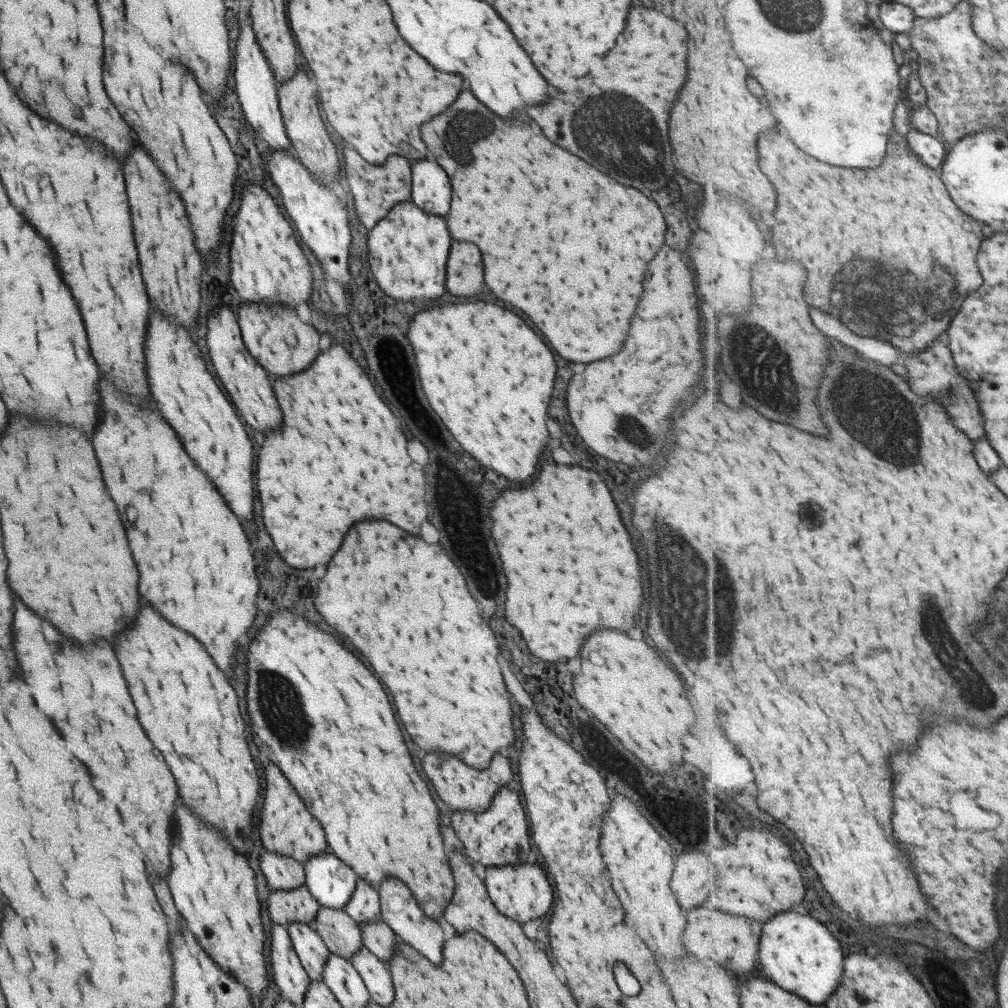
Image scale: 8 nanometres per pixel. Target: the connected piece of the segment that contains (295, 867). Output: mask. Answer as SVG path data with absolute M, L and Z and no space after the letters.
M263 848L259 861L272 890L294 890L306 882L303 865L294 858Z

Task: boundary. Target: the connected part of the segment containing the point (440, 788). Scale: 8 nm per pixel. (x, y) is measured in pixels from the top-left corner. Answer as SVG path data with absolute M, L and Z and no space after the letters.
M428 754L424 758L422 766L424 766L426 776L434 784L434 790L436 790L438 798L454 810L484 812L491 805L496 793L501 789L500 786L514 785L510 760L506 760L500 754L496 754L488 768L484 770L472 770L470 766L466 766L464 762L460 762L458 758L454 758L450 754Z

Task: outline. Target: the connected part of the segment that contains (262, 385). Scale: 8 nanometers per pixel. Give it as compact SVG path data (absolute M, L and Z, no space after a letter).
M228 306L210 311L206 334L210 360L212 360L216 376L220 378L219 380L224 386L223 392L235 406L238 415L242 416L243 422L250 424L258 434L266 434L268 430L280 426L282 414L280 414L278 402L274 398L272 386L268 382L267 372L245 347L238 323L237 316Z

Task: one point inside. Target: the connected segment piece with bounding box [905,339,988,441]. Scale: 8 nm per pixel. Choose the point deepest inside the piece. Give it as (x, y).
(934, 372)

